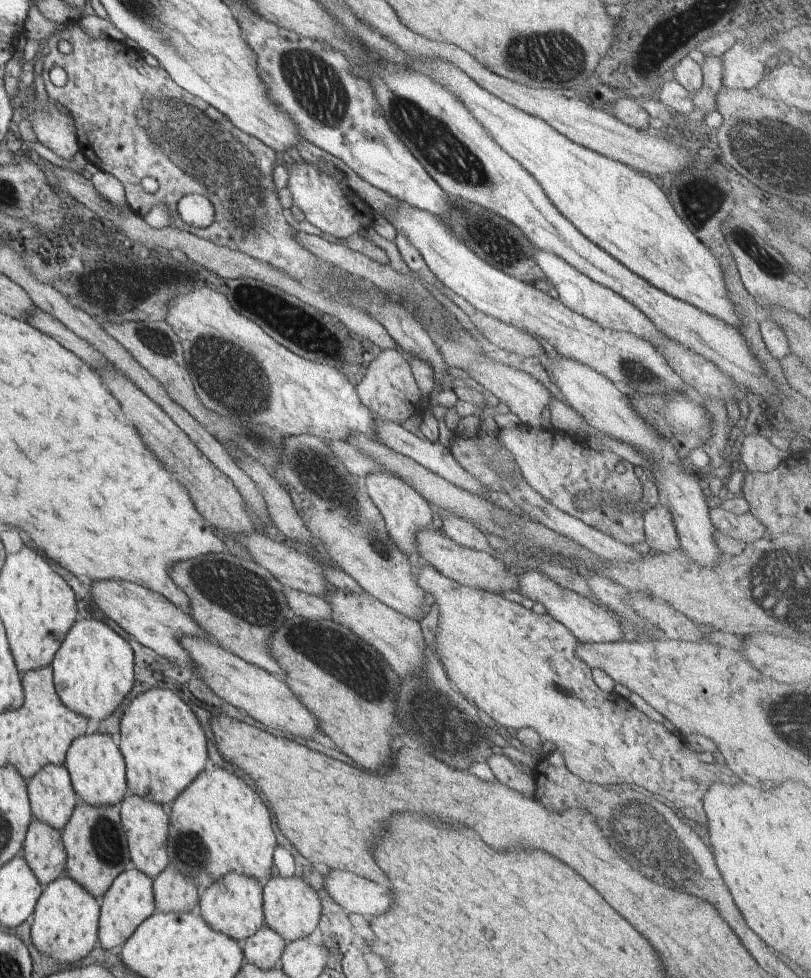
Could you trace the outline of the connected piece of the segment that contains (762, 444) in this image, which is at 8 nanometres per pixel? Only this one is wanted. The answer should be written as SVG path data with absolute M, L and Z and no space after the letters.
M766 431L746 435L741 445L746 450L742 456L742 463L748 470L769 472L789 455L770 443Z

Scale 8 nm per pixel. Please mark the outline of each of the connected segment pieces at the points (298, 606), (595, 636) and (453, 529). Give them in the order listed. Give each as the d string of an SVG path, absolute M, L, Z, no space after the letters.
M288 589L285 592L288 606L295 614L295 617L310 620L330 619L332 608L323 595L314 596L294 589Z
M538 570L524 572L517 578L518 584L520 584L519 594L542 604L546 608L547 614L557 622L564 624L579 643L606 643L623 640L627 629L604 607L597 606L592 600L559 586L546 574L538 574Z
M454 515L443 518L443 524L444 534L452 542L478 551L490 551L490 544L486 536L472 523Z

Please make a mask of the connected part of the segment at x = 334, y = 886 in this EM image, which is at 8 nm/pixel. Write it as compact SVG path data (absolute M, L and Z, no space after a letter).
M330 870L325 877L326 892L347 914L376 918L390 908L390 892L376 882L346 870Z

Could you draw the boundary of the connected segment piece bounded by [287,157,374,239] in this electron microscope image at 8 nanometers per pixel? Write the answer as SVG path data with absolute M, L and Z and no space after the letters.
M296 157L295 164L290 166L288 190L292 200L306 217L306 221L322 232L331 234L338 239L349 238L360 229L368 229L373 221L374 211L356 196L356 193L346 184L344 177L337 173L329 176L318 170L315 165L308 164Z

